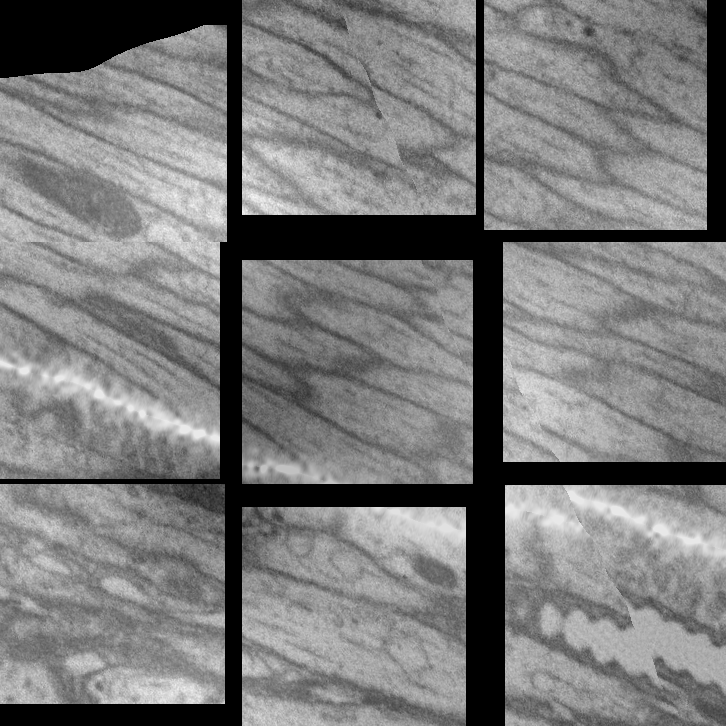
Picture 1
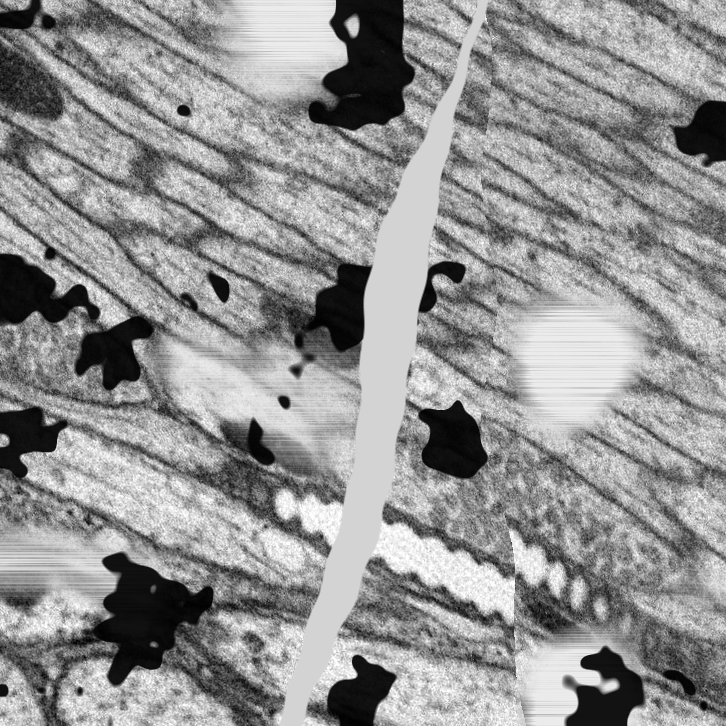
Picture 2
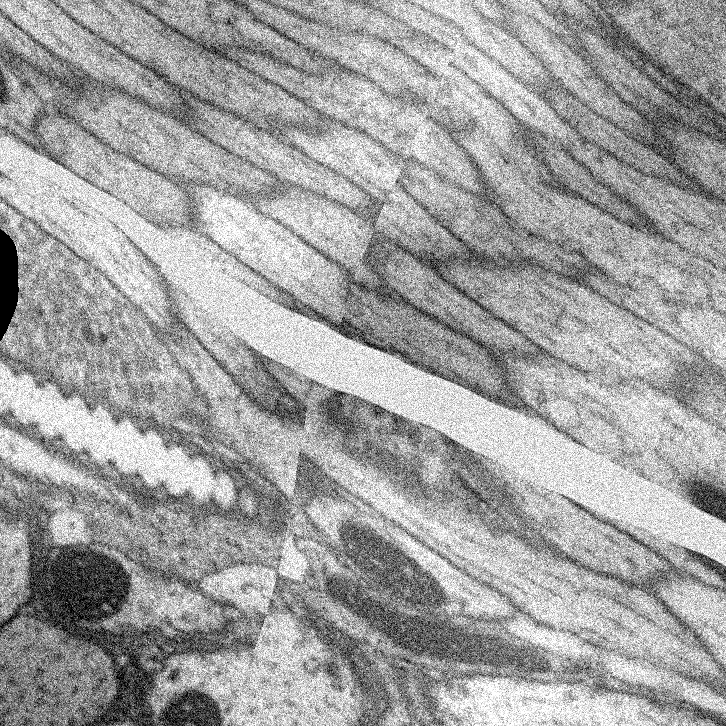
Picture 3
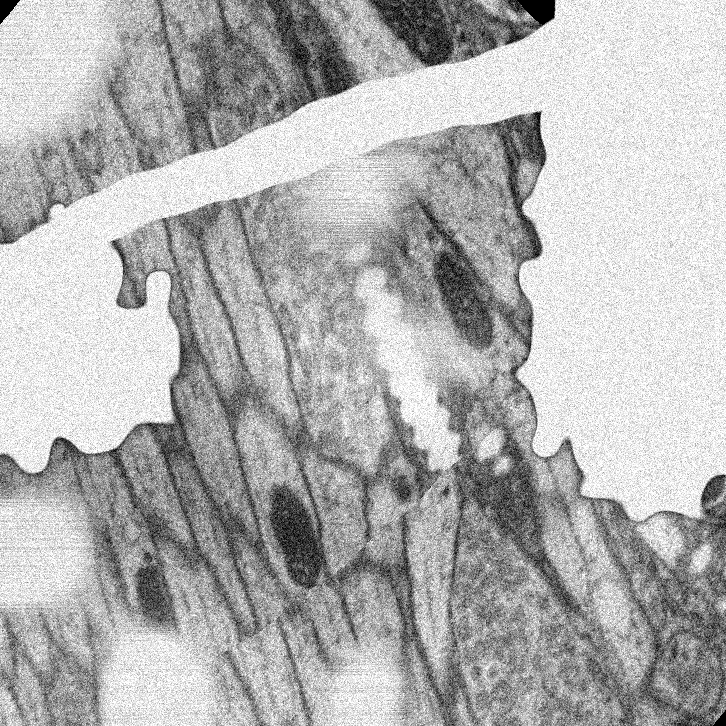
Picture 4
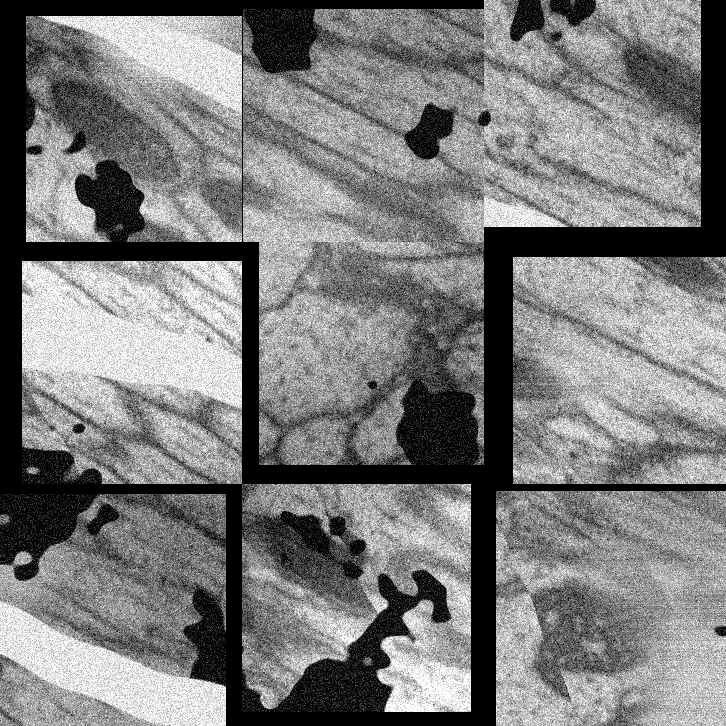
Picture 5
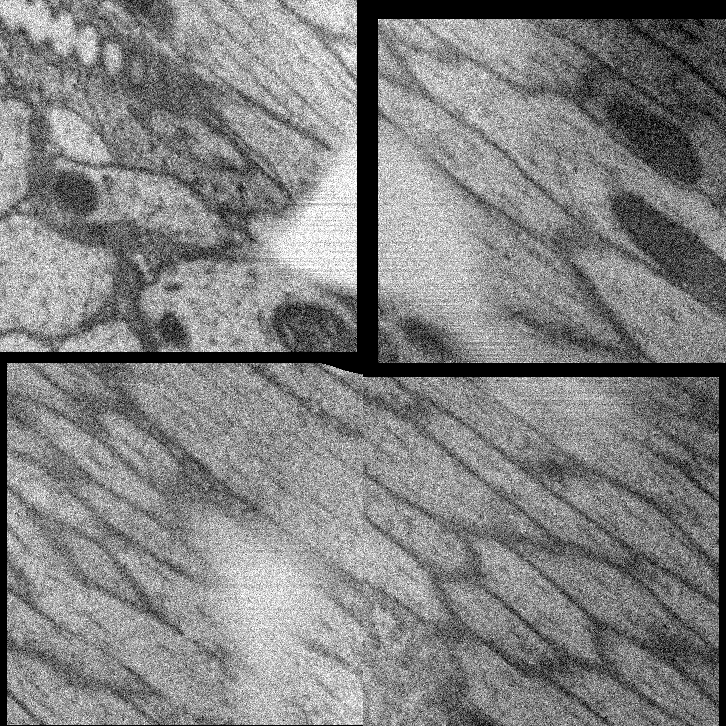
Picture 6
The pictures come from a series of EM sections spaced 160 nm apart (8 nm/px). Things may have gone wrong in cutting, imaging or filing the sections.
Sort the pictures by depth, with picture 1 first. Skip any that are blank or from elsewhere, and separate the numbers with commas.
1, 2, 4, 3, 6, 5

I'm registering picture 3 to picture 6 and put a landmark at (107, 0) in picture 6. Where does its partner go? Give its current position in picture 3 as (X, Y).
(117, 386)

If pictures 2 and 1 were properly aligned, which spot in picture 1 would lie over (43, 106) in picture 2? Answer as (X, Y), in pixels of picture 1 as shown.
(112, 223)

